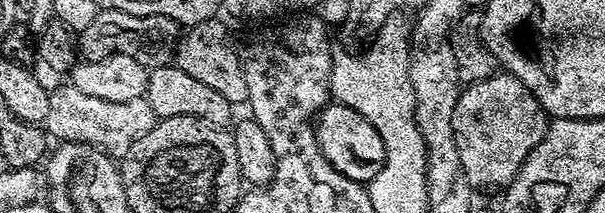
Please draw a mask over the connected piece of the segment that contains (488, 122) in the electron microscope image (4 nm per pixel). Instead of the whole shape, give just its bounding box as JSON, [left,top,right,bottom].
[455,72,548,190]

